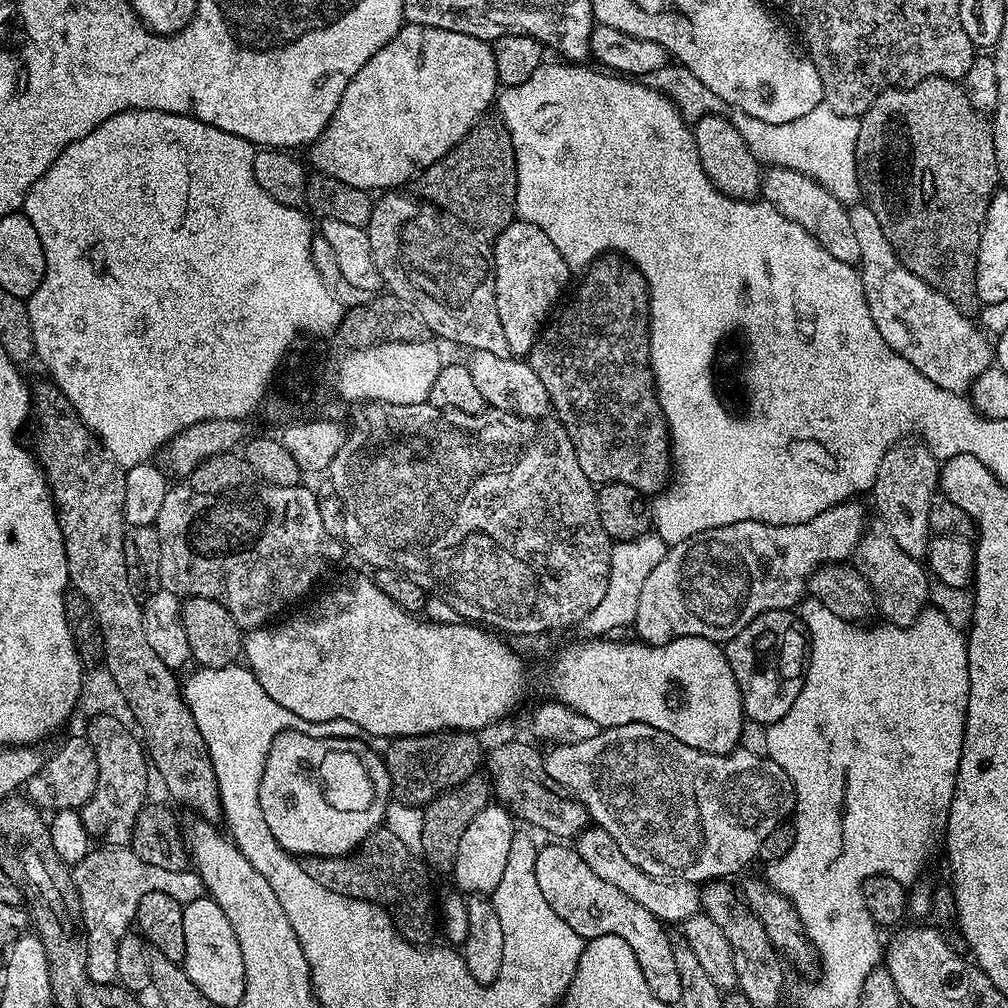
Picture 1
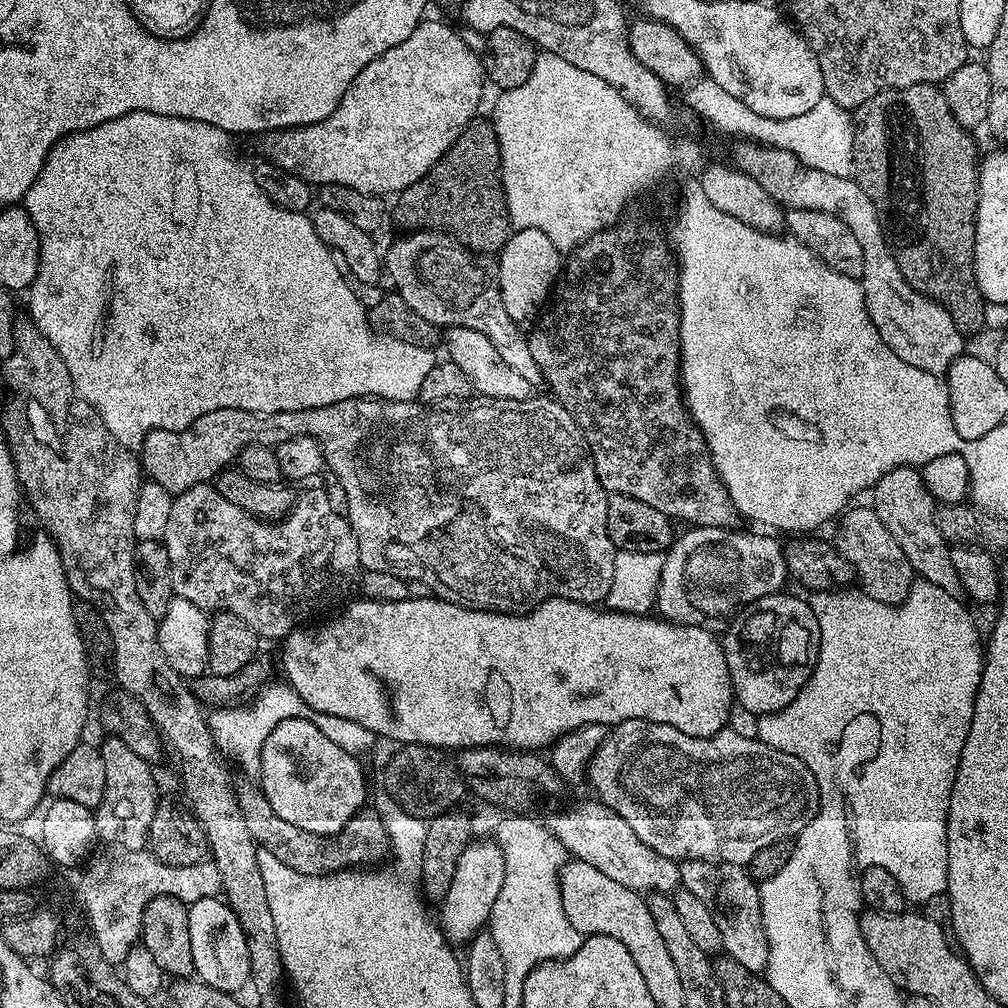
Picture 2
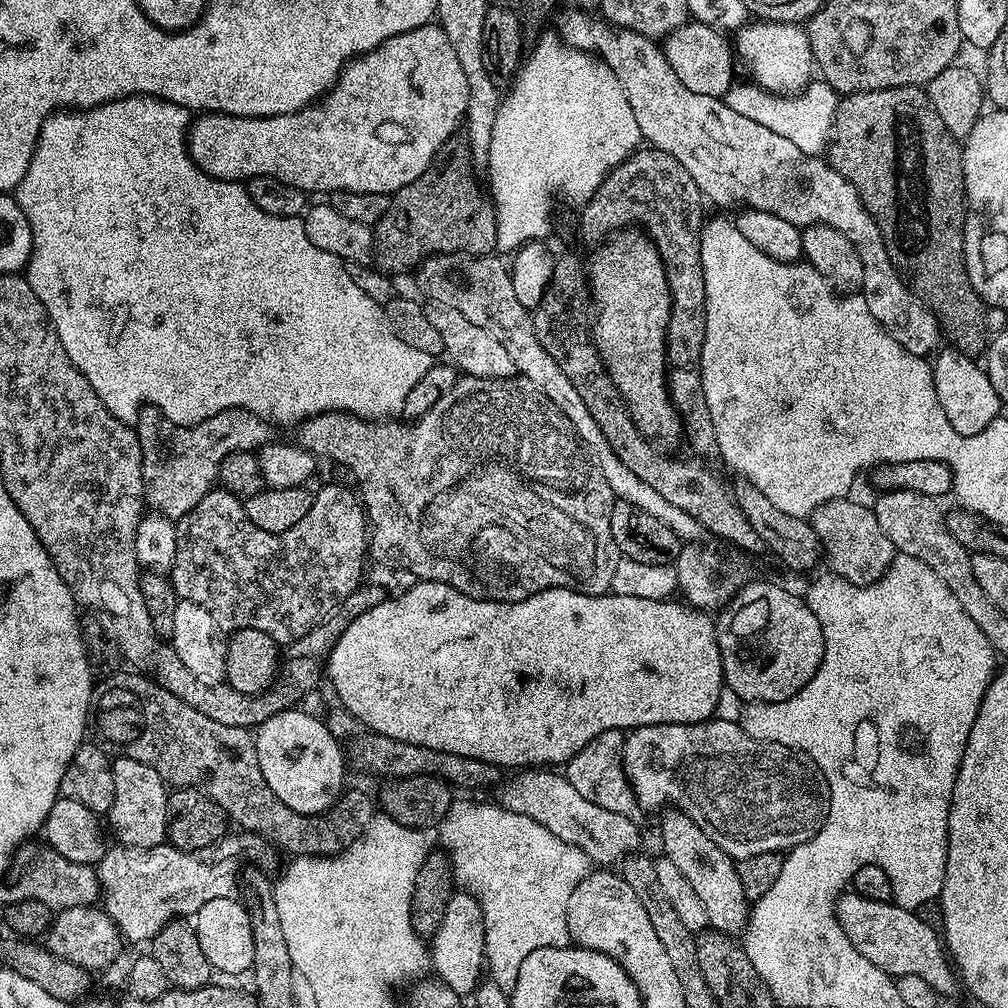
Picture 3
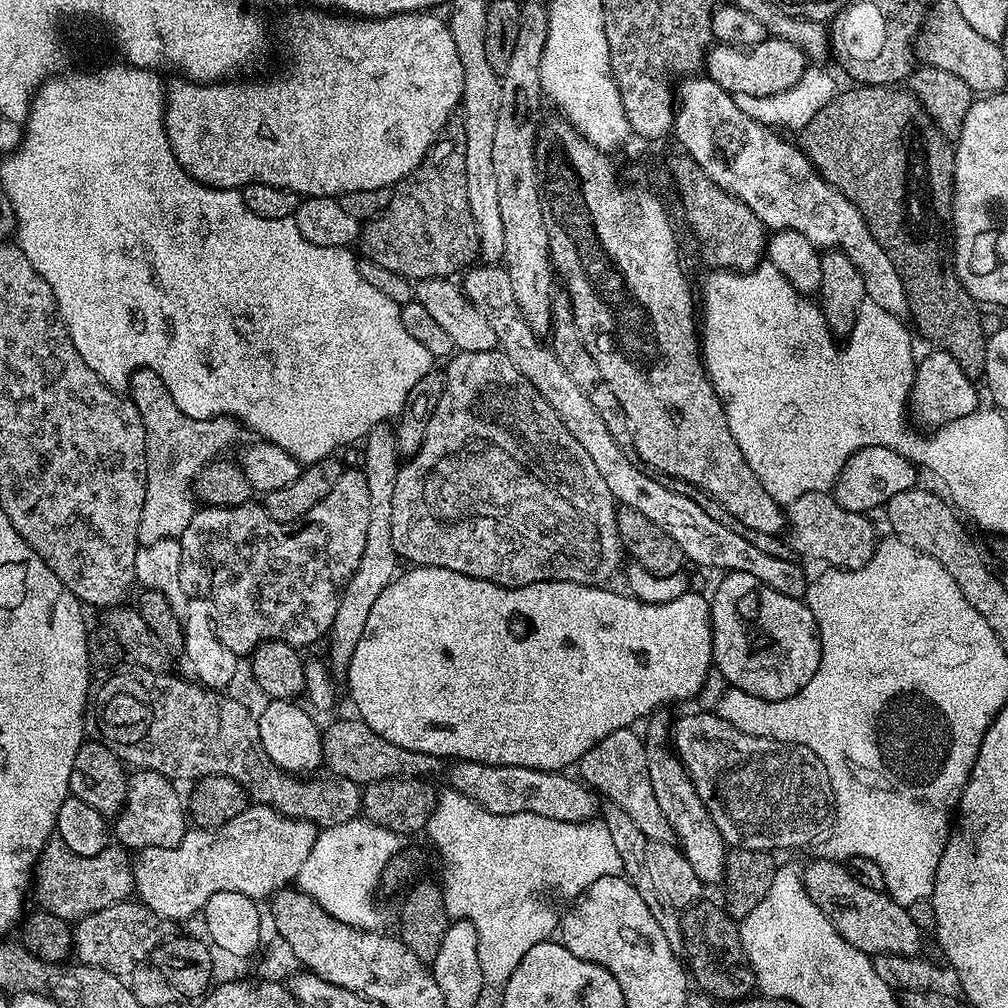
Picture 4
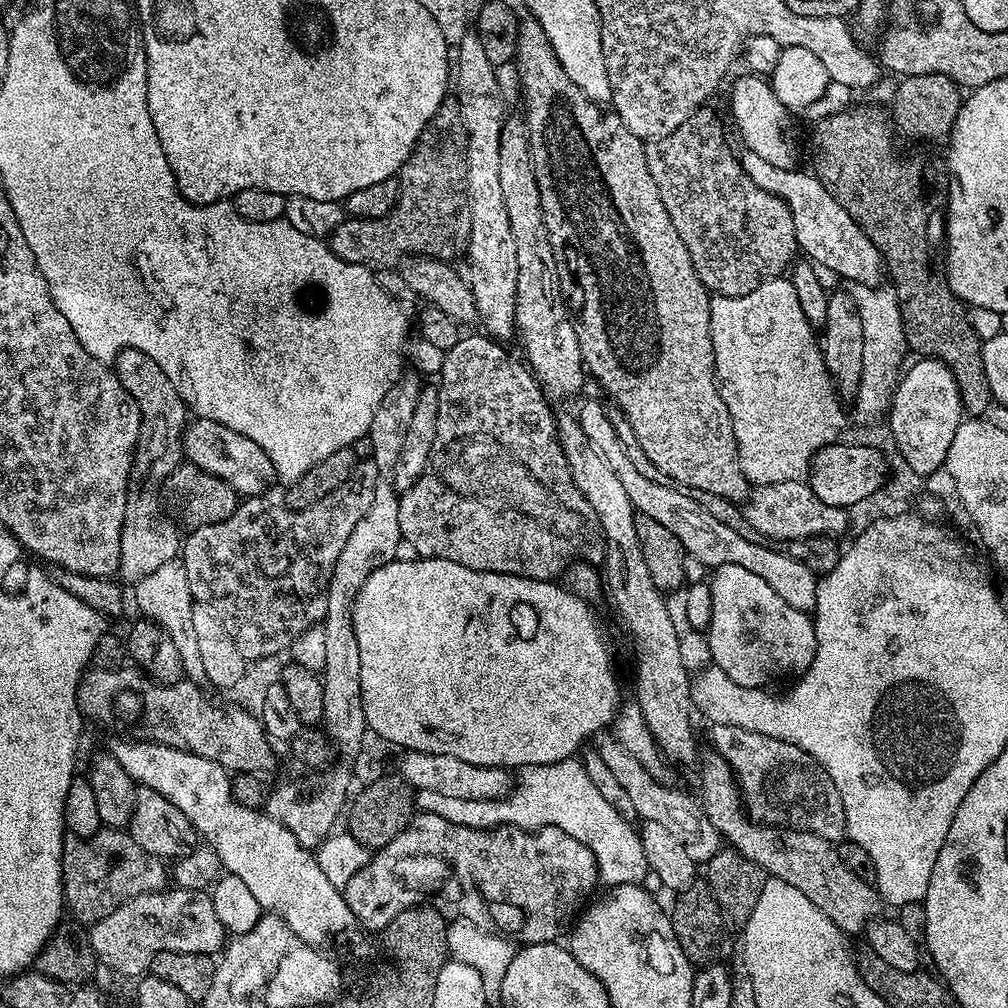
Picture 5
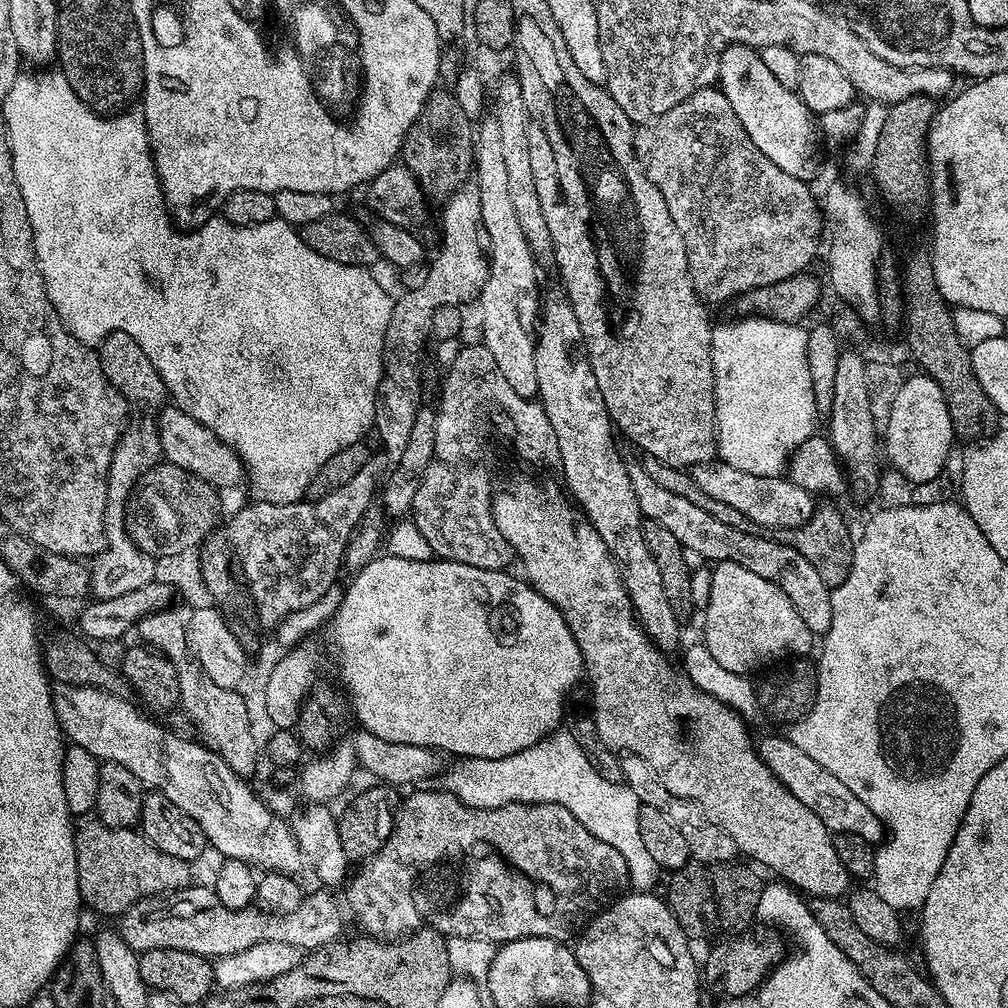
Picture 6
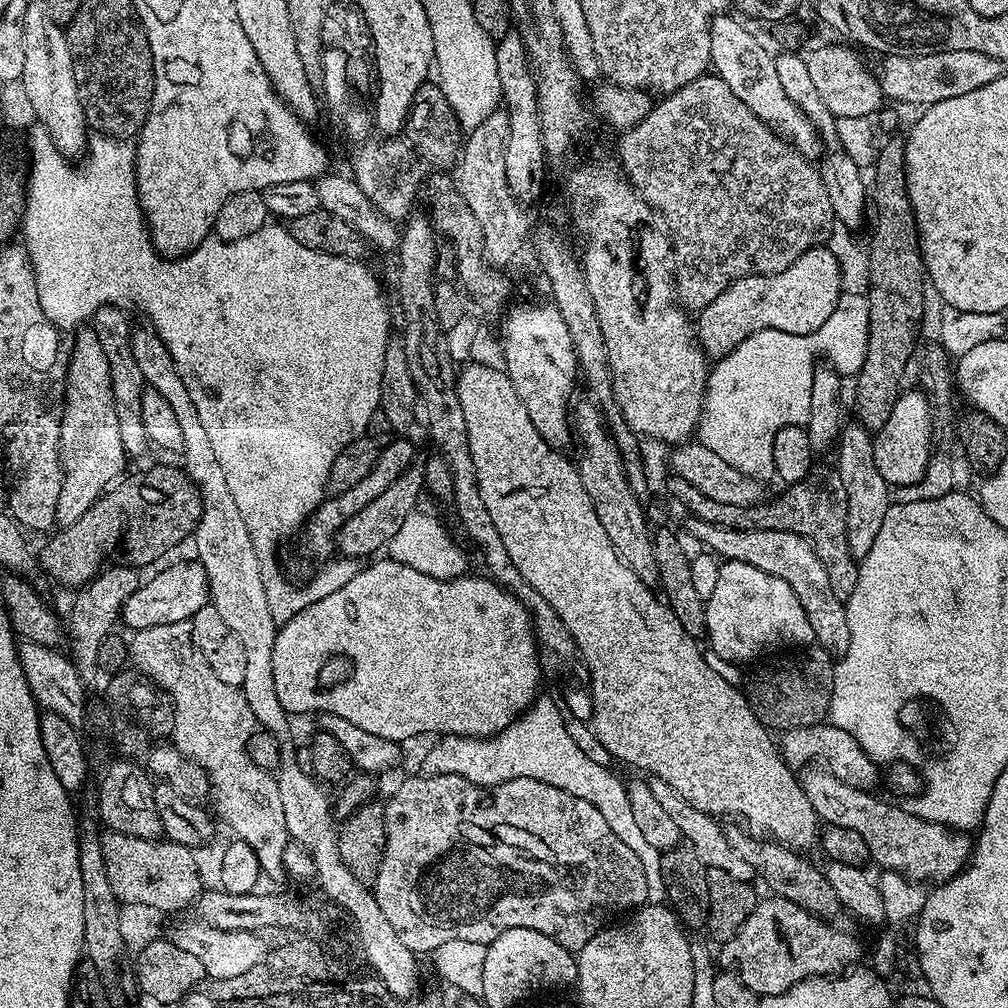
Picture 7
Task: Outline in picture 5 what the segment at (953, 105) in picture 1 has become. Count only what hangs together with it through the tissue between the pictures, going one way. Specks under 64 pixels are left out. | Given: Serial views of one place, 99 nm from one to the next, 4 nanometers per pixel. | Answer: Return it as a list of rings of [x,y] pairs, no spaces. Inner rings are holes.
[[[849,106],[844,108],[838,114],[830,114],[826,118],[815,121],[812,132],[812,165],[811,171],[818,178],[818,182],[822,182],[822,186],[826,186],[826,190],[830,194],[830,198],[834,198],[834,202],[838,202],[838,206],[842,206],[842,210],[846,210],[846,214],[850,214],[850,218],[854,218],[854,222],[860,224],[860,228],[866,234],[866,238],[870,238],[870,242],[874,242],[874,246],[884,258],[884,268],[886,276],[893,280],[896,293],[896,300],[900,304],[900,313],[902,314],[902,322],[904,323],[904,333],[906,334],[906,342],[909,349],[920,358],[930,360],[941,360],[942,363],[954,374],[954,382],[958,382],[958,390],[962,398],[962,406],[965,413],[972,418],[980,418],[985,415],[988,407],[993,407],[992,391],[990,390],[990,382],[986,378],[986,366],[984,365],[984,350],[982,342],[978,338],[978,334],[974,334],[974,326],[970,326],[968,314],[964,301],[960,300],[954,294],[954,290],[950,290],[946,279],[946,213],[948,210],[948,169],[945,161],[927,160],[924,156],[899,156],[896,153],[896,144],[892,141],[894,137],[894,128],[890,123],[889,117],[880,108],[856,108],[857,106]]]

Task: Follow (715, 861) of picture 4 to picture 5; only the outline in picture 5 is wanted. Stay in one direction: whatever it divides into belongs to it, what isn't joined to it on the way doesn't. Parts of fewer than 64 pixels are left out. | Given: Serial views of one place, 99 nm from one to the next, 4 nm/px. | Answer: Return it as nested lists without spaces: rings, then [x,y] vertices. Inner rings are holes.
[[[561,419],[558,427],[560,445],[566,454],[570,474],[578,490],[582,490],[582,498],[590,502],[590,510],[594,510],[600,528],[604,531],[606,555],[602,568],[606,573],[606,592],[612,595],[612,604],[621,622],[628,627],[632,644],[636,647],[634,702],[642,710],[642,718],[656,739],[664,760],[672,764],[692,764],[696,760],[696,736],[692,733],[692,680],[690,672],[688,676],[684,669],[684,652],[680,649],[681,633],[670,618],[665,595],[656,589],[654,581],[650,579],[646,558],[642,558],[642,546],[638,546],[638,534],[634,531],[637,511],[632,507],[630,497],[626,495],[614,470],[610,470],[594,446],[590,446],[579,419]]]

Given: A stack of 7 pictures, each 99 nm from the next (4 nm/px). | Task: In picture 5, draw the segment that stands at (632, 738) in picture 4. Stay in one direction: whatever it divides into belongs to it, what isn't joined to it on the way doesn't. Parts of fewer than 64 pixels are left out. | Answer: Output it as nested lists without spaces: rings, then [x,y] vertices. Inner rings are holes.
[[[609,742],[602,745],[598,748],[598,755],[602,758],[602,762],[606,762],[606,767],[614,774],[622,790],[626,790],[636,815],[641,821],[649,820],[666,826],[666,830],[670,830],[670,834],[678,838],[678,842],[682,842],[686,854],[690,854],[690,858],[697,862],[707,862],[720,851],[722,837],[719,830],[708,821],[701,807],[695,801],[693,803],[690,797],[667,788],[667,783],[652,777],[646,767],[618,743]]]

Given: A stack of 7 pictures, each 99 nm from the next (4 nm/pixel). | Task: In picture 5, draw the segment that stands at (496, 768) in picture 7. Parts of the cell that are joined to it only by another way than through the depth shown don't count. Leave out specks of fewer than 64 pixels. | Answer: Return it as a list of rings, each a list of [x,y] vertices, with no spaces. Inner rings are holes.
[[[579,759],[562,760],[546,766],[530,766],[518,772],[518,783],[514,791],[502,800],[446,800],[437,798],[433,792],[422,792],[418,796],[418,804],[423,811],[439,812],[452,824],[464,824],[468,828],[489,829],[497,826],[514,828],[561,828],[566,830],[578,842],[582,842],[596,856],[596,865],[600,871],[600,880],[616,880],[612,882],[640,882],[643,876],[649,875],[650,869],[646,862],[646,854],[642,850],[640,833],[625,816],[618,814],[602,794],[598,794],[598,786],[590,782],[583,763]]]

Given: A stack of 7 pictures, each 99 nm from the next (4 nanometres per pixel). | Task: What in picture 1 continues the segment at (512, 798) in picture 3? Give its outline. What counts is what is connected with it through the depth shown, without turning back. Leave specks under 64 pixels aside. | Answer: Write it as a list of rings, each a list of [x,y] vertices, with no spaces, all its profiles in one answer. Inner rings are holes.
[[[595,826],[585,828],[574,847],[582,862],[586,862],[586,866],[590,866],[590,870],[594,870],[598,878],[603,878],[610,882],[610,886],[622,890],[626,898],[634,898],[638,906],[646,906],[646,910],[650,910],[650,914],[654,914],[665,925],[679,925],[701,911],[700,888],[695,883],[687,880],[661,882],[657,877],[646,874],[641,868],[634,866],[634,862],[630,862],[626,854],[622,854],[622,846],[618,846],[618,842],[614,842],[614,838],[606,830]]]

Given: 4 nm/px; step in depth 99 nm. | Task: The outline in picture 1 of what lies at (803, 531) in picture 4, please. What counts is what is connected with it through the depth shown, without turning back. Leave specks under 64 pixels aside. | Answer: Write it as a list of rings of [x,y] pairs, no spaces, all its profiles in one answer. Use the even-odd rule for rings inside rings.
[[[868,530],[854,553],[854,567],[862,573],[866,582],[870,582],[872,593],[876,596],[879,615],[896,628],[911,628],[929,603],[930,576],[925,565],[906,554],[906,550],[902,550],[902,546],[898,546],[898,542],[894,542],[888,532]]]

